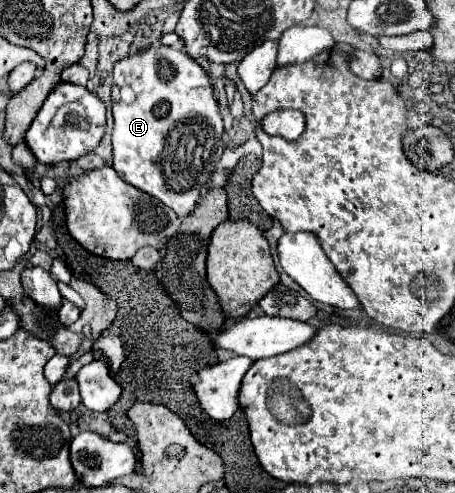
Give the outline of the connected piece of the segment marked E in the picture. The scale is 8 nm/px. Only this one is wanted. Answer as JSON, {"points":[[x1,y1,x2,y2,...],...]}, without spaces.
{"points":[[161,44,159,48,145,48,143,52,121,58,113,66,111,102,115,118,113,168,117,174,125,182,173,208,179,218,191,214,199,200,201,188,207,184,225,150,219,102,215,100,213,86,209,86,205,70,187,52,175,50,173,46]]}

